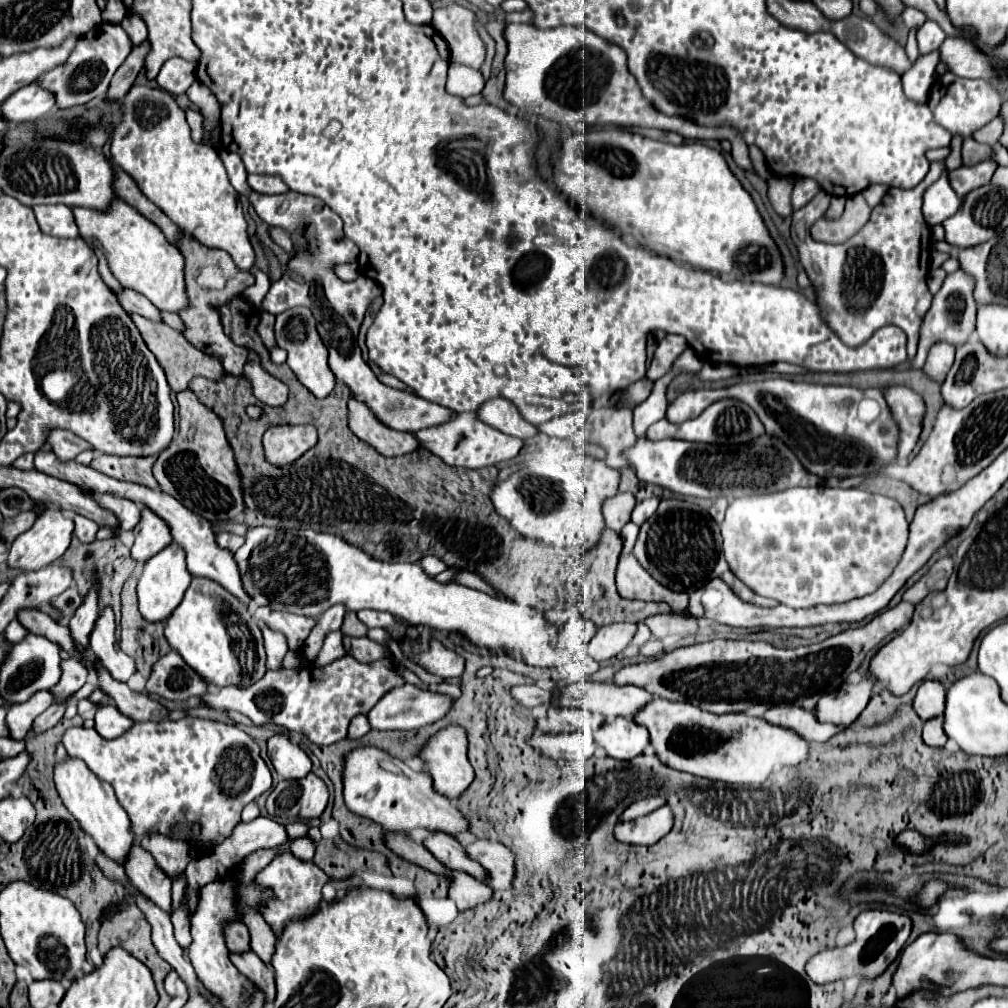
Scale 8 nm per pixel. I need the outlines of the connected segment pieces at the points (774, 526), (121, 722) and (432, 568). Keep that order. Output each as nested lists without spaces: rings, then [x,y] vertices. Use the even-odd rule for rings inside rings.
[[[817,485],[817,487],[791,487],[779,493],[761,493],[761,495],[747,495],[747,497],[733,499],[729,503],[725,521],[721,523],[721,535],[723,535],[723,553],[735,577],[739,577],[749,589],[753,589],[755,593],[763,597],[773,597],[779,603],[785,603],[793,609],[803,609],[803,607],[811,607],[819,603],[825,603],[825,605],[843,603],[843,601],[851,601],[851,599],[873,593],[891,575],[897,561],[901,559],[907,545],[907,537],[909,537],[909,523],[905,519],[903,507],[891,497],[869,493],[863,489],[831,489],[825,485]]]
[[[103,705],[95,713],[95,731],[105,739],[121,737],[127,729],[131,729],[131,725],[133,725],[131,717],[119,713],[115,705]]]
[[[427,555],[427,557],[423,557],[423,559],[421,559],[421,567],[423,567],[423,571],[425,571],[427,575],[435,577],[435,575],[443,573],[447,565],[443,565],[443,561],[439,561],[437,557],[431,557],[431,555]]]

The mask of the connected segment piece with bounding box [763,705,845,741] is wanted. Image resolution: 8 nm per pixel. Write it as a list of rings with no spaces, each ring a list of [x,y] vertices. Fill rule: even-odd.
[[[777,705],[771,707],[765,715],[765,721],[773,725],[781,725],[787,729],[795,729],[803,739],[807,741],[827,741],[839,731],[845,729],[845,725],[831,725],[821,723],[815,719],[815,709],[805,709],[799,705]]]

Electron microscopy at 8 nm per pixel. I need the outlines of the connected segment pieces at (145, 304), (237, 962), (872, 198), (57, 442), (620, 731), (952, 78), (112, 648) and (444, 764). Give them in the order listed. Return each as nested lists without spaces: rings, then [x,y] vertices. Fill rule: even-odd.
[[[125,289],[123,293],[119,293],[119,301],[127,309],[127,313],[137,313],[151,321],[161,321],[161,311],[155,305],[151,305],[151,301],[147,301],[147,297],[143,297],[131,289]]]
[[[249,951],[249,953],[241,953],[241,955],[233,955],[231,953],[231,961],[237,967],[237,971],[241,975],[245,975],[257,989],[263,991],[265,995],[265,1003],[275,999],[275,981],[273,981],[273,971],[271,967],[267,967],[257,953]]]
[[[877,183],[877,185],[871,185],[867,191],[863,191],[865,193],[865,199],[867,199],[867,203],[871,205],[871,207],[875,207],[881,199],[883,199],[883,195],[887,193],[887,185],[881,185],[881,183]]]
[[[51,429],[51,433],[47,433],[47,443],[51,445],[51,451],[55,453],[55,457],[59,457],[59,461],[73,461],[81,451],[93,449],[87,441],[75,437],[75,433],[67,429]]]
[[[617,717],[613,723],[605,723],[603,729],[595,731],[595,741],[611,757],[629,761],[649,745],[649,731],[631,719]]]
[[[945,73],[935,81],[929,93],[929,109],[933,113],[933,121],[947,129],[951,135],[959,135],[963,139],[963,165],[975,165],[983,159],[991,157],[991,147],[985,147],[973,139],[973,133],[985,127],[995,113],[1001,109],[1001,93],[983,79],[963,79],[953,73]]]
[[[103,607],[89,637],[91,651],[99,657],[101,665],[117,679],[127,681],[135,673],[135,661],[125,655],[115,639],[115,615],[111,607]]]
[[[449,725],[445,729],[441,729],[435,737],[429,739],[429,743],[423,747],[421,751],[421,757],[427,761],[429,765],[429,771],[431,771],[431,777],[433,777],[433,785],[435,785],[435,791],[445,795],[447,799],[459,799],[461,793],[473,783],[473,767],[467,759],[467,737],[465,737],[465,731],[463,727],[457,727],[457,725]]]

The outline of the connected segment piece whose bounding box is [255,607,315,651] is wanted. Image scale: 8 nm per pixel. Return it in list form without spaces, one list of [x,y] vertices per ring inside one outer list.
[[[259,607],[255,611],[255,619],[267,623],[269,629],[283,633],[287,643],[289,643],[289,649],[293,649],[293,651],[303,647],[309,631],[315,625],[315,619],[311,619],[311,617],[301,617],[301,615],[293,615],[293,613],[273,611],[271,607]]]

